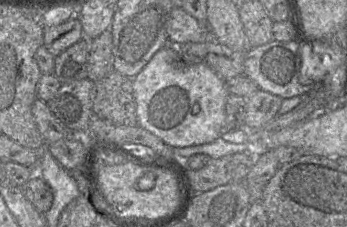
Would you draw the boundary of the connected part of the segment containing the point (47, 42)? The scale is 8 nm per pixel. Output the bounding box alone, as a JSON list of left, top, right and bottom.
[43,18,84,56]

